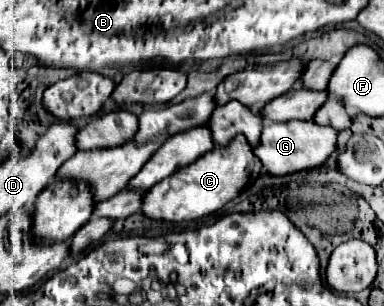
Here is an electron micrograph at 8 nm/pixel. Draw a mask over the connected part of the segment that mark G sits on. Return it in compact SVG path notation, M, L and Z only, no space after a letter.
M269 122L263 126L261 142L253 148L253 154L261 160L263 168L273 176L283 176L307 168L321 166L329 154L335 150L335 136L337 130L329 126L317 126L315 122Z

